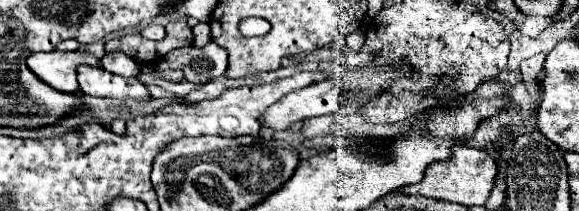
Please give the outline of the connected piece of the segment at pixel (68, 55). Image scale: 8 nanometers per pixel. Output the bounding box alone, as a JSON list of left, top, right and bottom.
[27,51,101,93]

